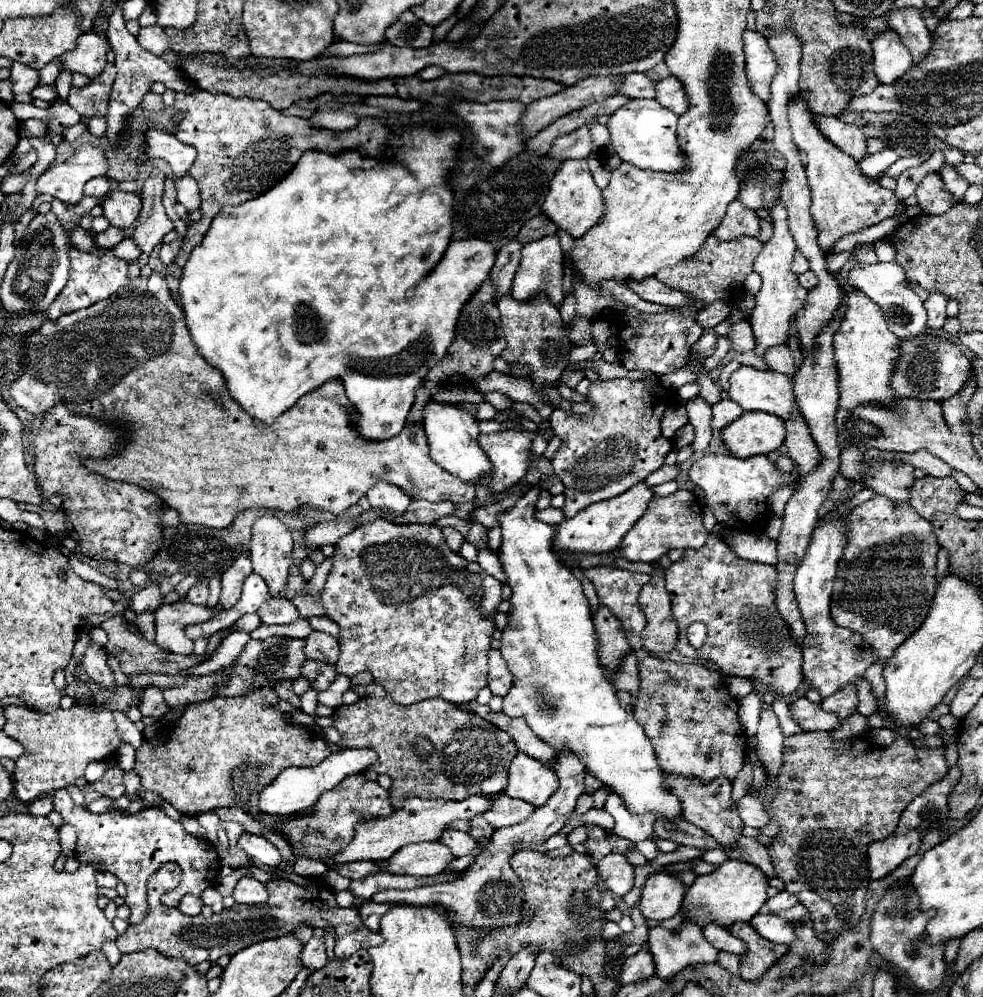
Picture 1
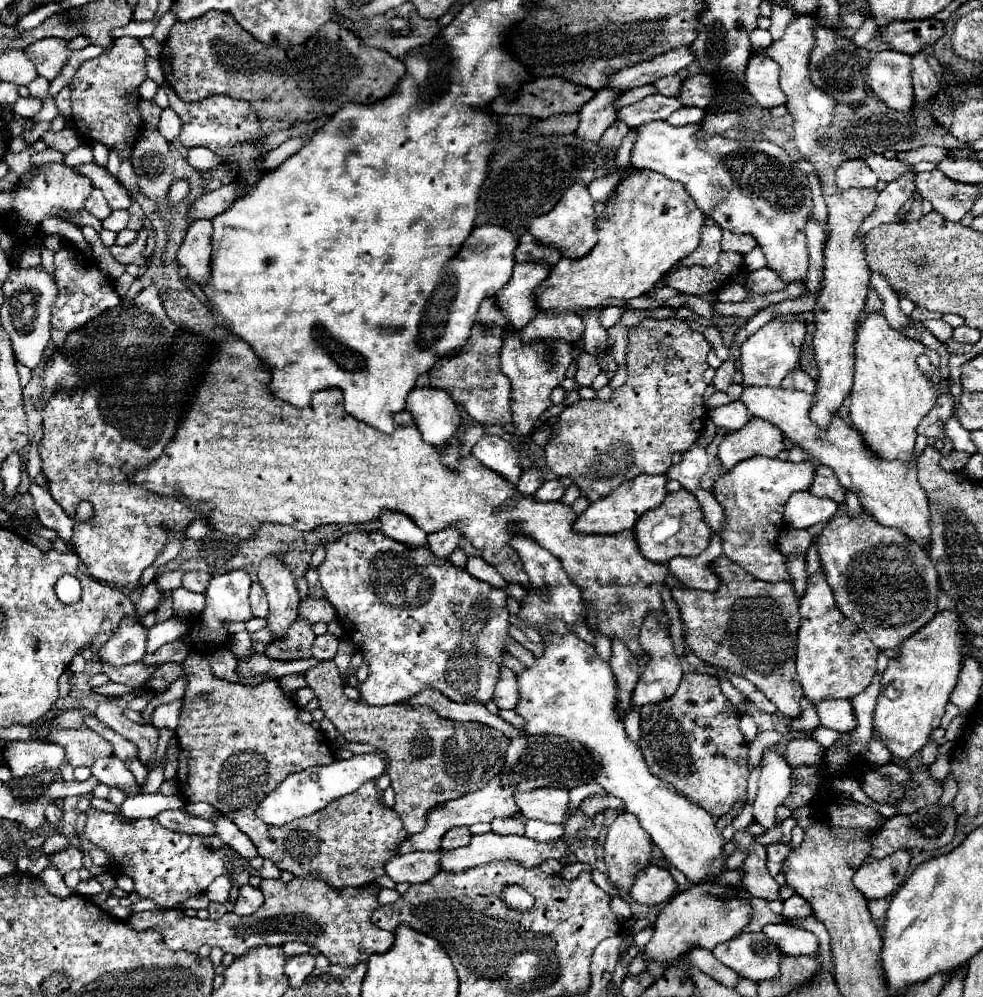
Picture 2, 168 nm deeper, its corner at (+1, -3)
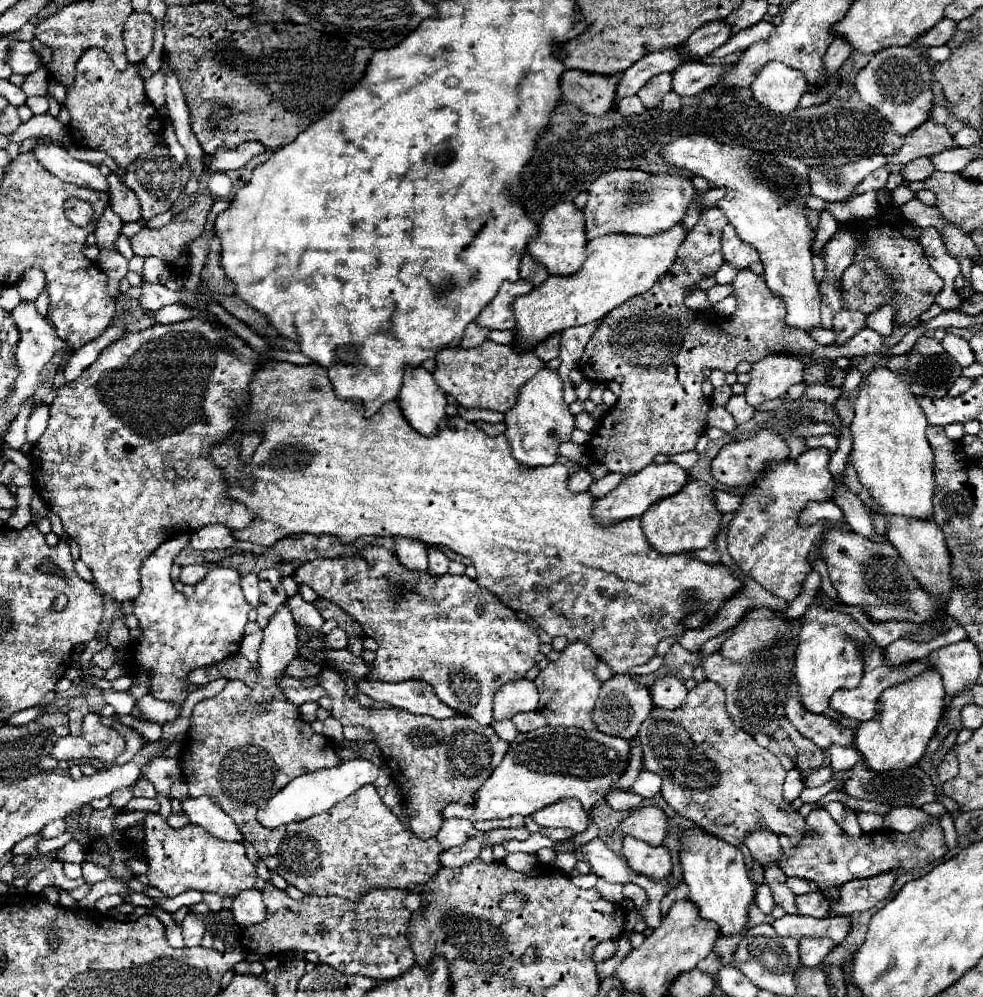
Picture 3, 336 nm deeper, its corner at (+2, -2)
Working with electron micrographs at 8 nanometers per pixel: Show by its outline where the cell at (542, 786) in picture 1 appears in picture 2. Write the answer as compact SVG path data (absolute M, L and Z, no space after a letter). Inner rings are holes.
M538 788L536 792L520 792L516 804L526 818L536 818L542 822L562 824L570 814L568 790L558 788Z

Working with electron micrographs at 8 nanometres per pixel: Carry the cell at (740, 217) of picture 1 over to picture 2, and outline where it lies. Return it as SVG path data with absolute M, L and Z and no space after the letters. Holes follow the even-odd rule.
M728 230L722 232L722 250L724 252L740 252L742 256L756 248L756 240L748 234L730 234Z

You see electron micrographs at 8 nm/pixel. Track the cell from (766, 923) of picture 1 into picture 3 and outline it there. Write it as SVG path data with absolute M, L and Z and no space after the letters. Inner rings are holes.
M799 939L799 959L805 967L819 967L833 947L831 939Z

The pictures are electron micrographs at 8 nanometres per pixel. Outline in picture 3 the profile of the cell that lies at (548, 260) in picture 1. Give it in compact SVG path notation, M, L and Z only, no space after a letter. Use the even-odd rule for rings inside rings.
M519 279L515 283L507 281L501 285L499 293L493 297L493 301L477 315L477 323L489 329L515 329L515 315L511 309L511 303L517 295L525 295L533 289L531 281Z

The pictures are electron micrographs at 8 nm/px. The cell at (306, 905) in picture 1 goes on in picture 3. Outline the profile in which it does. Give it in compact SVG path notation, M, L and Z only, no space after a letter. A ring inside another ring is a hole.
M267 881L263 889L267 919L251 927L239 927L241 945L245 951L259 955L313 951L319 955L321 963L341 973L365 975L375 981L395 979L415 963L413 951L405 939L411 919L411 911L403 907L405 893L407 889L373 889L359 901L319 895L305 895L295 901Z

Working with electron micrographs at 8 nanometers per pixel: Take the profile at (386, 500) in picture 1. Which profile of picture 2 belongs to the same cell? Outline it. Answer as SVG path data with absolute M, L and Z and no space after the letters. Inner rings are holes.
M388 512L388 516L380 516L380 524L386 536L408 548L426 546L426 532L416 528L408 516L400 516L400 512Z

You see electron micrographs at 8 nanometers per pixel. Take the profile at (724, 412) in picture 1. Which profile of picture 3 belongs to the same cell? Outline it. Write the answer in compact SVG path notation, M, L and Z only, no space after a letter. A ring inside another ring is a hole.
M733 395L733 397L729 399L729 403L725 405L725 409L733 415L733 419L735 419L737 425L747 423L747 421L753 417L753 413L755 413L755 409L745 401L743 395Z

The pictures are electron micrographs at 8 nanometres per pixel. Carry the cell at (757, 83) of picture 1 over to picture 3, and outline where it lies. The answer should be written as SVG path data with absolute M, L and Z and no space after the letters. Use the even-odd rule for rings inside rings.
M771 61L755 73L751 93L763 107L775 113L789 113L797 109L799 97L807 93L807 83L799 71Z

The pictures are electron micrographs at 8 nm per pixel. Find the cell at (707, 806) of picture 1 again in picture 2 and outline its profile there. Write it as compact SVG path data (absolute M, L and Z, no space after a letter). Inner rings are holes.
M740 830L738 834L734 834L732 840L736 842L736 848L744 848L750 852L750 856L746 858L742 866L744 868L744 888L756 898L778 900L780 886L766 868L766 848L756 844L754 836L748 834L746 830Z

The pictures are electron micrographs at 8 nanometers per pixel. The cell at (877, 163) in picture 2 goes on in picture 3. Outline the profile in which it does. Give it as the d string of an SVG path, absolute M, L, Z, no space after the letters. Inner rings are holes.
M923 157L923 159L915 159L915 161L907 163L907 167L903 167L903 177L907 181L923 181L933 171L935 171L935 167L931 165L931 161L927 157Z

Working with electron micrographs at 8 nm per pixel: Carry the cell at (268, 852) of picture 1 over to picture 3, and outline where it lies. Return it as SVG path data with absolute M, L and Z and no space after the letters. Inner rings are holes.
M189 797L189 799L181 801L181 809L189 815L191 823L201 825L215 839L223 839L229 843L243 841L243 835L237 829L237 825L233 823L233 819L219 805L215 805L209 797L197 797L197 799Z

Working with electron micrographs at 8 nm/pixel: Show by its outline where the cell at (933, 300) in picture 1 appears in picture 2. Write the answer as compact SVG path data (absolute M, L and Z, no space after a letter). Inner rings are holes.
M926 320L924 326L940 340L940 342L946 342L952 338L952 326L948 326L944 320Z

